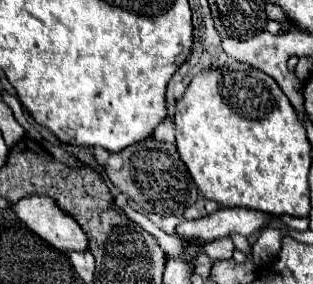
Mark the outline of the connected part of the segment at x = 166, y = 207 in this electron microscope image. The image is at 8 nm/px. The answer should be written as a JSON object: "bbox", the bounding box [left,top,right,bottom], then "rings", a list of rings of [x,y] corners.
{"bbox":[97,138,199,216],"rings":[[[147,138],[147,140],[133,144],[117,154],[97,148],[97,162],[105,168],[109,180],[115,186],[119,186],[119,190],[123,194],[127,194],[137,204],[141,204],[145,212],[153,212],[159,216],[165,216],[165,214],[183,216],[183,212],[191,204],[195,204],[199,198],[197,186],[191,180],[183,160],[179,158],[175,144]]]}

